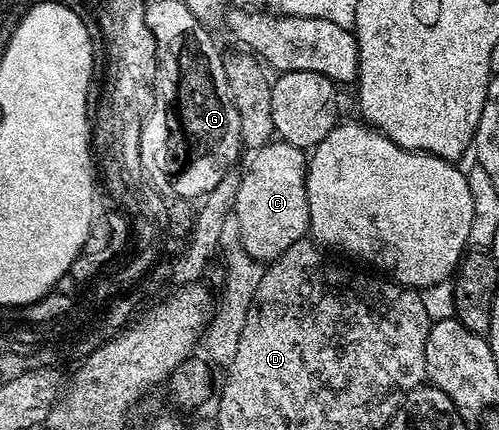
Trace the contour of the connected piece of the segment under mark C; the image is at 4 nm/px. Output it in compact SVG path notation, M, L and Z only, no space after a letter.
M284 140L268 142L254 151L252 158L255 159L251 167L239 178L233 217L239 223L244 251L255 258L274 260L294 242L304 241L308 233L311 224L307 203L309 158L300 147Z

